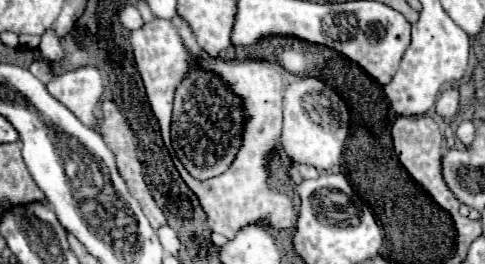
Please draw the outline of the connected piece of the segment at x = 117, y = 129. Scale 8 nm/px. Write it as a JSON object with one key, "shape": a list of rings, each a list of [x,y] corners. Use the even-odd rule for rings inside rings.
{"shape":[[[110,100],[102,102],[102,118],[98,120],[98,134],[104,138],[104,142],[108,144],[108,148],[114,152],[118,172],[120,172],[120,176],[124,178],[124,182],[126,182],[130,194],[140,202],[140,208],[144,210],[144,214],[146,214],[146,218],[150,220],[152,228],[158,230],[158,228],[166,226],[166,216],[164,216],[164,212],[160,212],[160,208],[156,206],[156,202],[152,200],[152,194],[148,192],[148,186],[146,186],[146,182],[144,182],[142,162],[140,162],[138,156],[136,156],[136,138],[134,138],[134,132],[130,130],[130,126],[128,126],[128,122],[124,120],[122,112],[120,112],[120,110],[116,108],[116,104],[110,102]]]}

